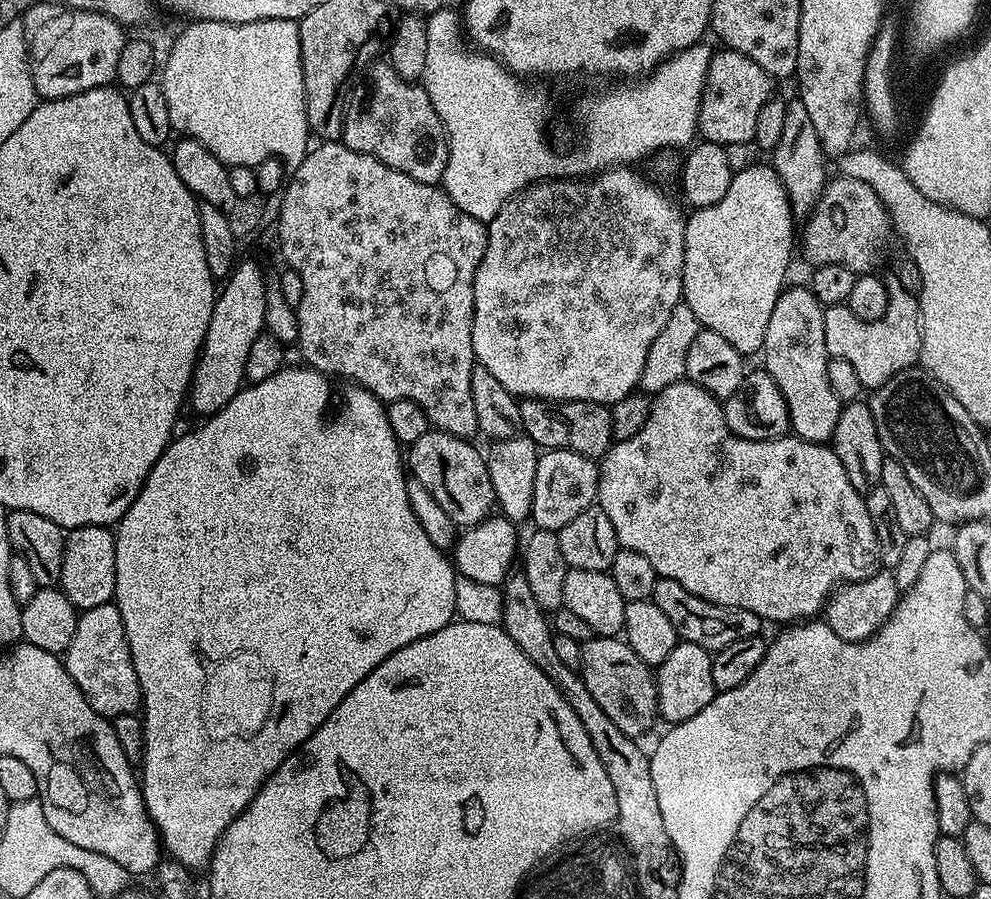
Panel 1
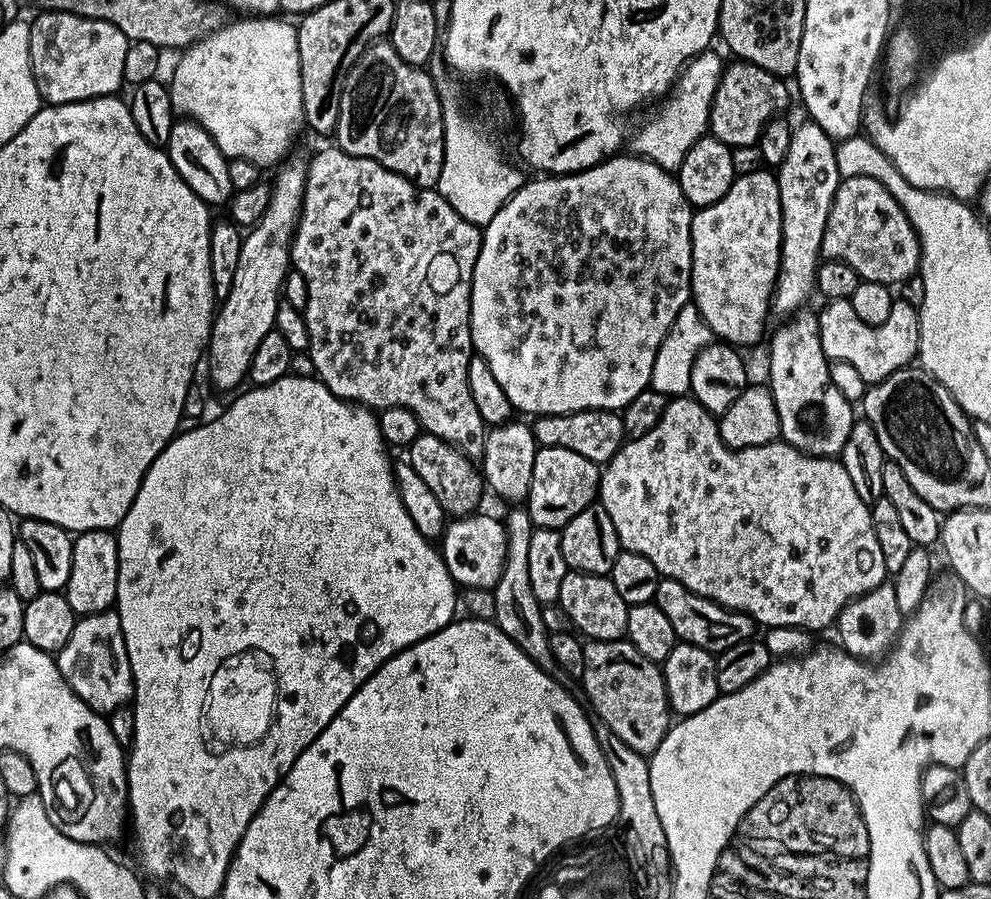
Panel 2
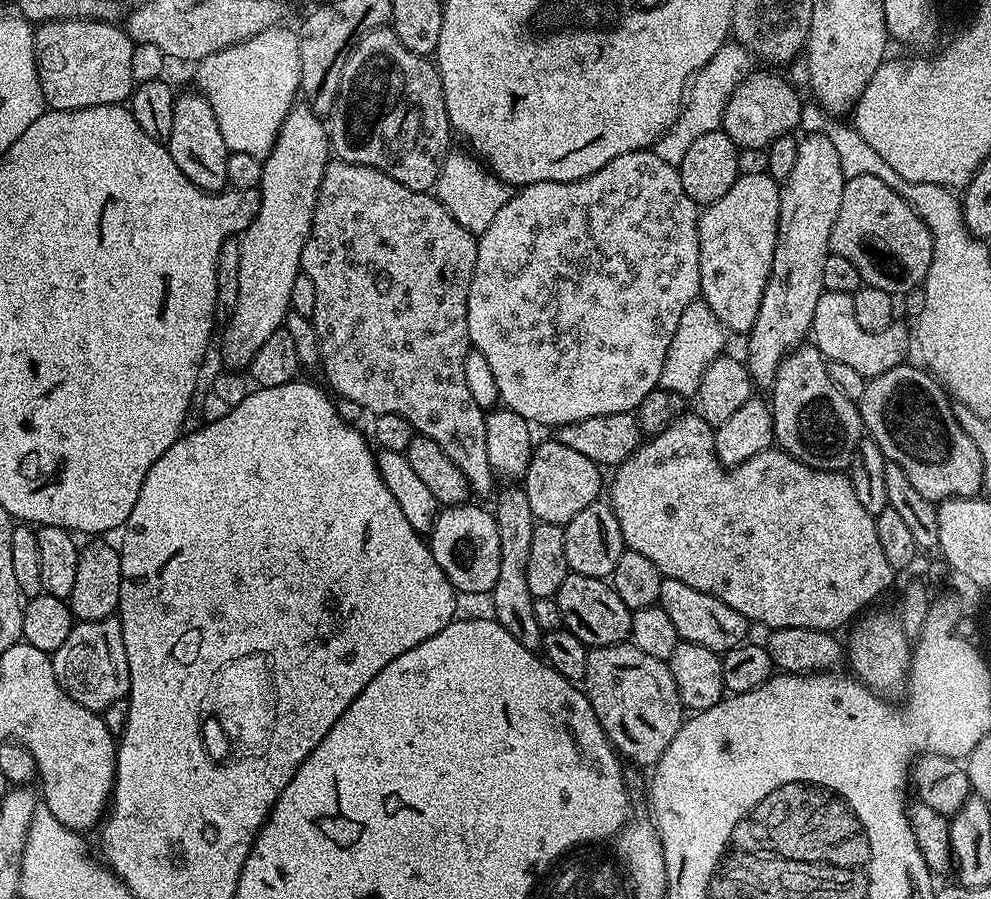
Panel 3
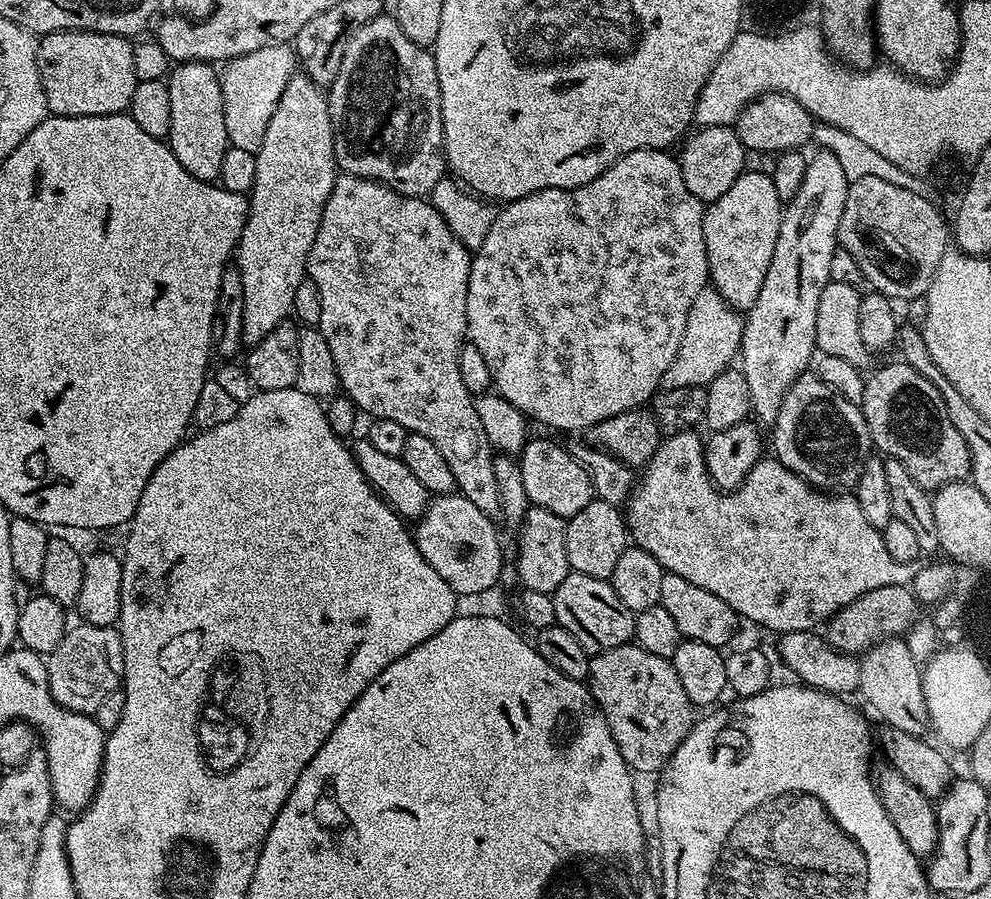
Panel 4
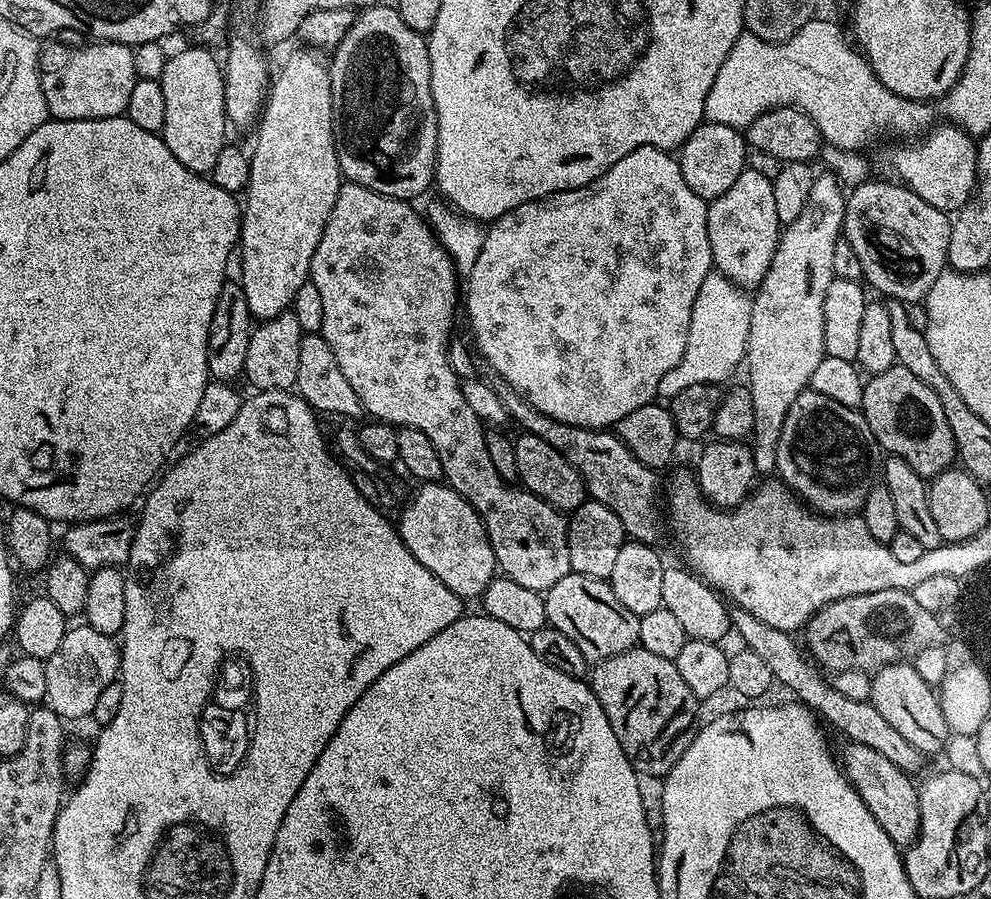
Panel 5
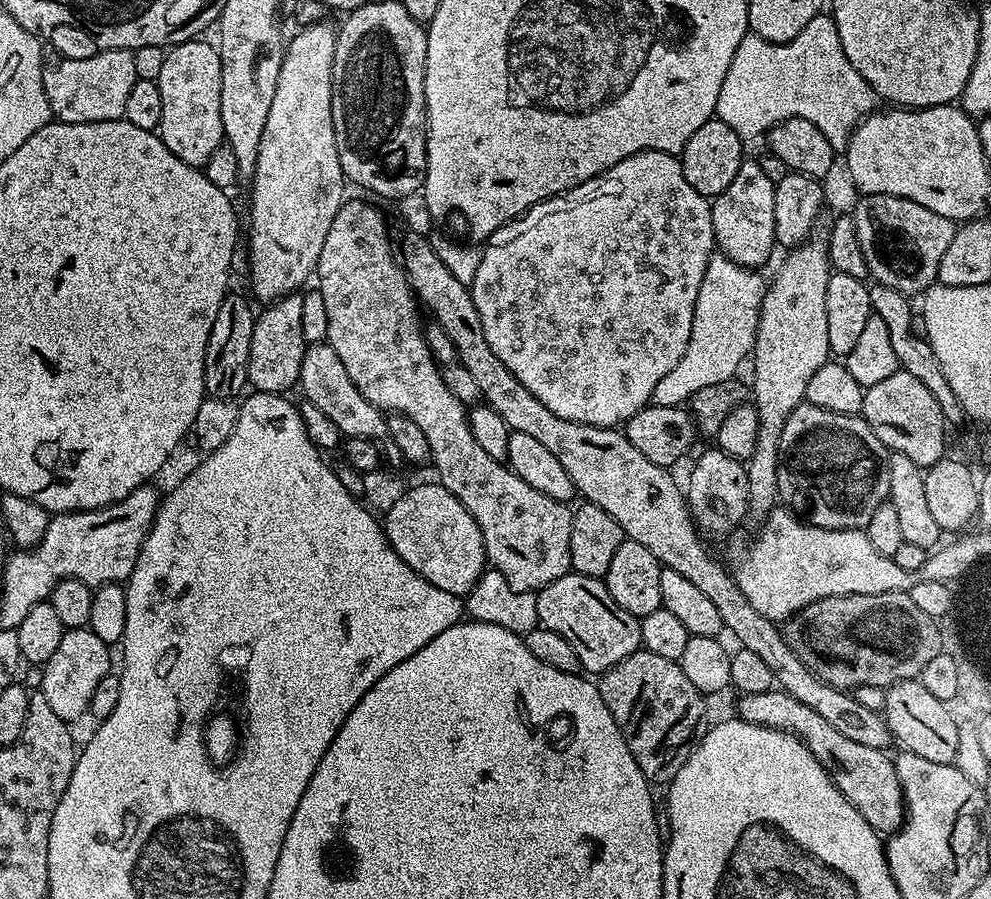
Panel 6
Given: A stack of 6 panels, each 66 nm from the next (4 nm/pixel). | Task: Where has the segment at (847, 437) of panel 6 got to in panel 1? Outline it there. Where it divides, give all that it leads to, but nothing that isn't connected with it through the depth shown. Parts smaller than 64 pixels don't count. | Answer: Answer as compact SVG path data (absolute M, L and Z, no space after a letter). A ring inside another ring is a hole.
M785 287L780 293L778 302L774 302L774 310L770 314L770 323L766 325L766 338L762 349L764 356L763 371L782 390L782 398L786 398L788 407L788 423L791 431L800 436L806 442L815 444L828 444L840 421L840 409L842 401L838 394L830 386L830 374L828 373L829 355L826 350L826 322L824 321L825 305L814 298L811 287L792 288Z

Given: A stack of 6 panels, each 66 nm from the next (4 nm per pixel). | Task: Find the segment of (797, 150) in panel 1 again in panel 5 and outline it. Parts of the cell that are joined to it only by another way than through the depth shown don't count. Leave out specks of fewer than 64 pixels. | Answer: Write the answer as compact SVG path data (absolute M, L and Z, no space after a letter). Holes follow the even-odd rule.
M831 174L817 175L810 186L810 198L802 206L802 214L794 222L783 225L780 241L774 250L774 262L766 270L759 288L752 296L750 314L750 334L746 353L750 398L754 398L754 426L750 437L750 447L757 473L776 472L778 462L778 438L782 438L782 426L786 422L786 413L794 398L802 394L811 385L814 369L824 357L824 339L822 338L822 302L826 302L826 289L832 281L834 270L834 246L842 238L844 231L844 206L846 192L839 180Z

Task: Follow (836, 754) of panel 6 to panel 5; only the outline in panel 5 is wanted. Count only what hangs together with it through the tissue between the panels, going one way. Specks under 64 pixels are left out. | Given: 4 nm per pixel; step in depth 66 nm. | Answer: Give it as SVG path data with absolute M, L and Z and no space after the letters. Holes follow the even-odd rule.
M851 742L843 746L844 753L839 753L838 760L844 775L866 802L867 809L874 814L882 830L897 847L907 848L920 835L921 806L917 781L909 773L898 770L898 766L894 766L894 762L889 762L883 754L878 754L878 750L870 750L870 746Z

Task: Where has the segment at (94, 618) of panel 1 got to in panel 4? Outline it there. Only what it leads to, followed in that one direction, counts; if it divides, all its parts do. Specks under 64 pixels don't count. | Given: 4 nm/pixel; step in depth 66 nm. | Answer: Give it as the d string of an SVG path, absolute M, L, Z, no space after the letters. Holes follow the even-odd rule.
M77 623L77 628L69 627L62 642L47 657L48 685L50 694L64 708L71 712L95 714L98 705L106 699L106 694L117 691L124 679L124 651L119 631L115 627L103 628L93 624Z

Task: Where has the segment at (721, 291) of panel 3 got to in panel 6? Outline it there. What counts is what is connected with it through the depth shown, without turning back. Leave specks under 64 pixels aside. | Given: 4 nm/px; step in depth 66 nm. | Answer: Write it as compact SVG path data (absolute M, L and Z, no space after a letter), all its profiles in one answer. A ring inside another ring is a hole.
M745 159L734 182L711 201L714 238L719 251L744 268L759 269L772 256L777 247L774 234L774 190L776 185L763 173L755 159Z

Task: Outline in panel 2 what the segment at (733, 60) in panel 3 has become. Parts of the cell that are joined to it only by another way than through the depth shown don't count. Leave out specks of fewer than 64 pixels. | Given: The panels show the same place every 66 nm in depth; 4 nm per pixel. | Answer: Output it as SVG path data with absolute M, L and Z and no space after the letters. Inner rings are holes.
M716 50L697 54L680 73L672 91L663 97L659 105L661 108L633 136L631 133L631 151L637 156L645 156L647 160L654 161L668 172L675 173L680 169L682 158L686 158L686 150L690 150L690 146L694 146L694 142L698 142L709 131L710 110L725 67L725 61L720 61Z

